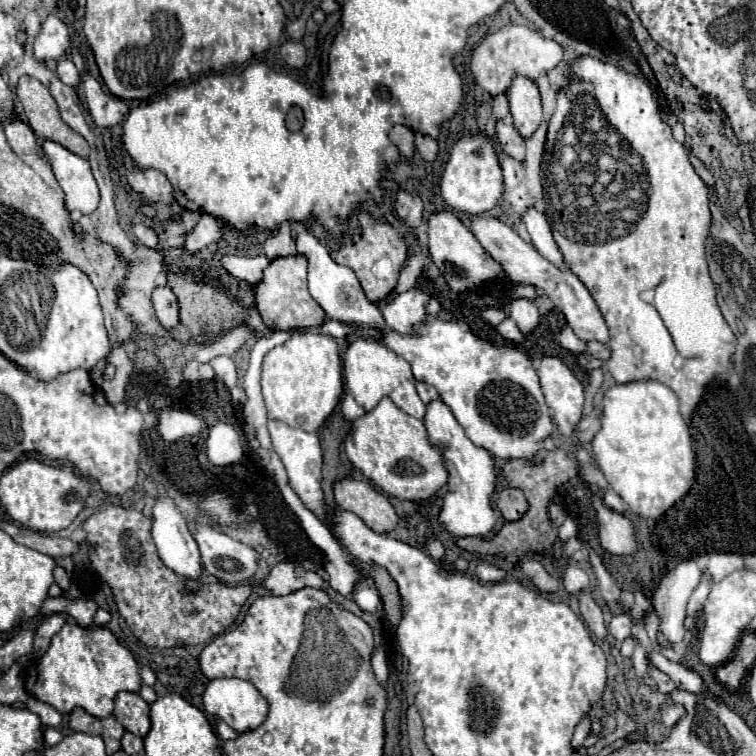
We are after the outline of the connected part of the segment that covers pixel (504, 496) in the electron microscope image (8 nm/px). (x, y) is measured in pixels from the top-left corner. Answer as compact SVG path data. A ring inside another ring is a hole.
M503 488L503 490L499 490L497 496L495 496L495 504L497 504L501 516L507 522L521 520L523 514L529 510L527 498L519 488Z

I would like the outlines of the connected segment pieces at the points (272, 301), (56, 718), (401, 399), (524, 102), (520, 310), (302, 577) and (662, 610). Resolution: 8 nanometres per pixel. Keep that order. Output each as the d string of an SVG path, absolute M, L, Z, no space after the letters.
M301 254L271 260L255 286L255 306L269 330L307 330L319 328L325 322L325 312L319 310L319 304L307 292L307 258Z
M33 696L27 700L27 708L41 718L43 726L57 726L61 722L61 714L53 706L49 706L49 704L33 698Z
M357 338L355 342L351 342L343 356L343 372L345 372L347 392L351 392L355 402L363 406L367 412L373 410L383 396L389 396L397 404L397 408L401 408L405 414L415 418L425 416L425 404L421 402L415 390L415 378L411 374L409 362L403 360L399 354L381 346L377 340Z
M515 78L507 92L507 100L511 106L511 116L517 132L523 138L533 136L533 132L539 128L543 120L543 108L541 108L541 96L529 78Z
M515 298L507 306L507 316L515 320L519 330L527 336L537 324L539 324L539 310L537 306L527 298Z
M279 562L277 566L271 568L269 576L261 584L273 596L287 596L301 588L321 588L323 580L317 574L303 570L299 564Z
M685 560L665 572L651 594L651 604L659 616L661 632L671 644L681 642L685 636L685 608L701 580L701 572L703 570L695 560Z

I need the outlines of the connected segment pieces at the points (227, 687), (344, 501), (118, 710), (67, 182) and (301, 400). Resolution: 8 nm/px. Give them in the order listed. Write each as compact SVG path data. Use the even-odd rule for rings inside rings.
M241 678L211 680L203 694L203 708L207 714L225 720L233 730L253 730L267 716L265 698Z
M341 480L333 486L335 500L343 510L357 514L373 532L387 534L397 528L397 514L389 498L359 480Z
M119 692L115 696L113 716L125 726L127 732L139 738L145 738L151 728L149 704L139 694L133 694L133 692Z
M37 138L41 154L51 164L51 170L65 194L67 210L79 210L81 214L91 214L99 206L99 188L89 168L89 162L59 142Z
M311 330L293 332L285 344L275 346L265 356L261 386L269 418L281 420L291 428L317 432L331 416L343 394L341 356L337 342L327 334Z

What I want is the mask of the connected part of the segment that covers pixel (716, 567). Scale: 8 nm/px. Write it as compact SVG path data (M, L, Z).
M715 552L711 554L709 564L707 564L707 572L715 574L717 578L723 578L739 568L743 568L743 556L739 554L717 554Z

